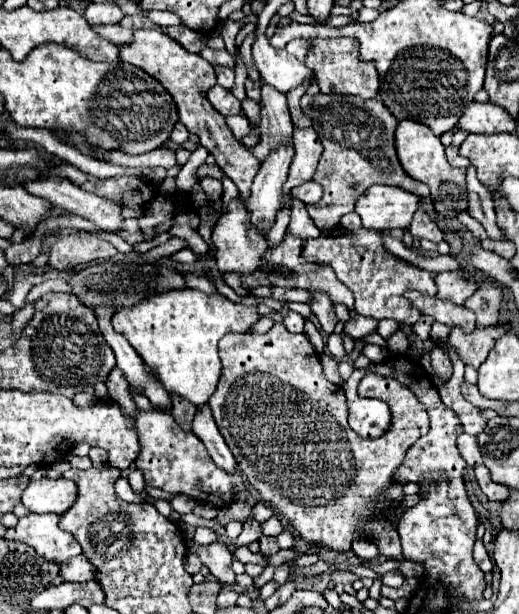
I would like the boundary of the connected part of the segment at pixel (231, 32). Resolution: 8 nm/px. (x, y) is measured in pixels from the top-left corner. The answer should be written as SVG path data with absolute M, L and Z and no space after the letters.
M225 20L223 22L223 30L221 30L221 36L225 40L225 50L235 58L237 56L237 46L235 46L235 36L239 34L243 22L231 22L231 20Z

